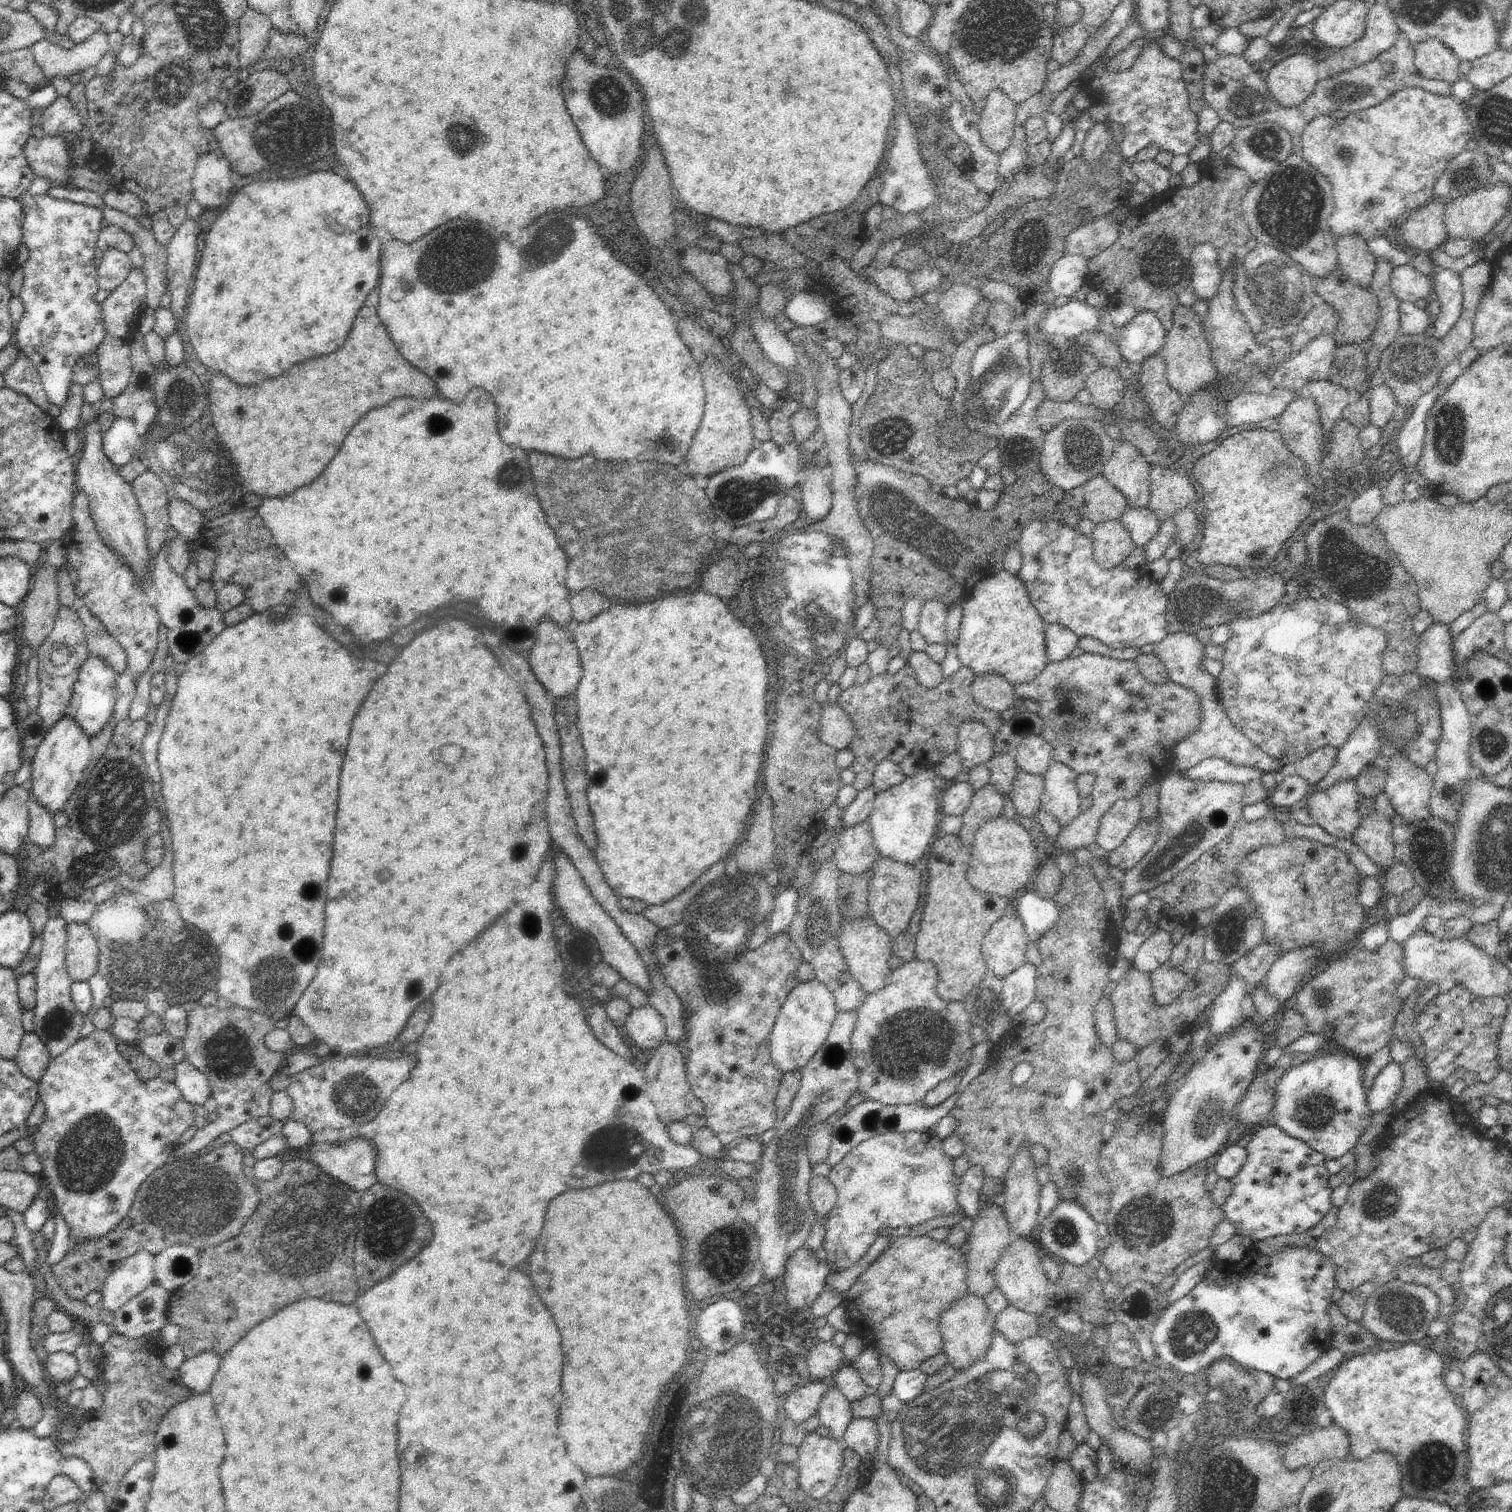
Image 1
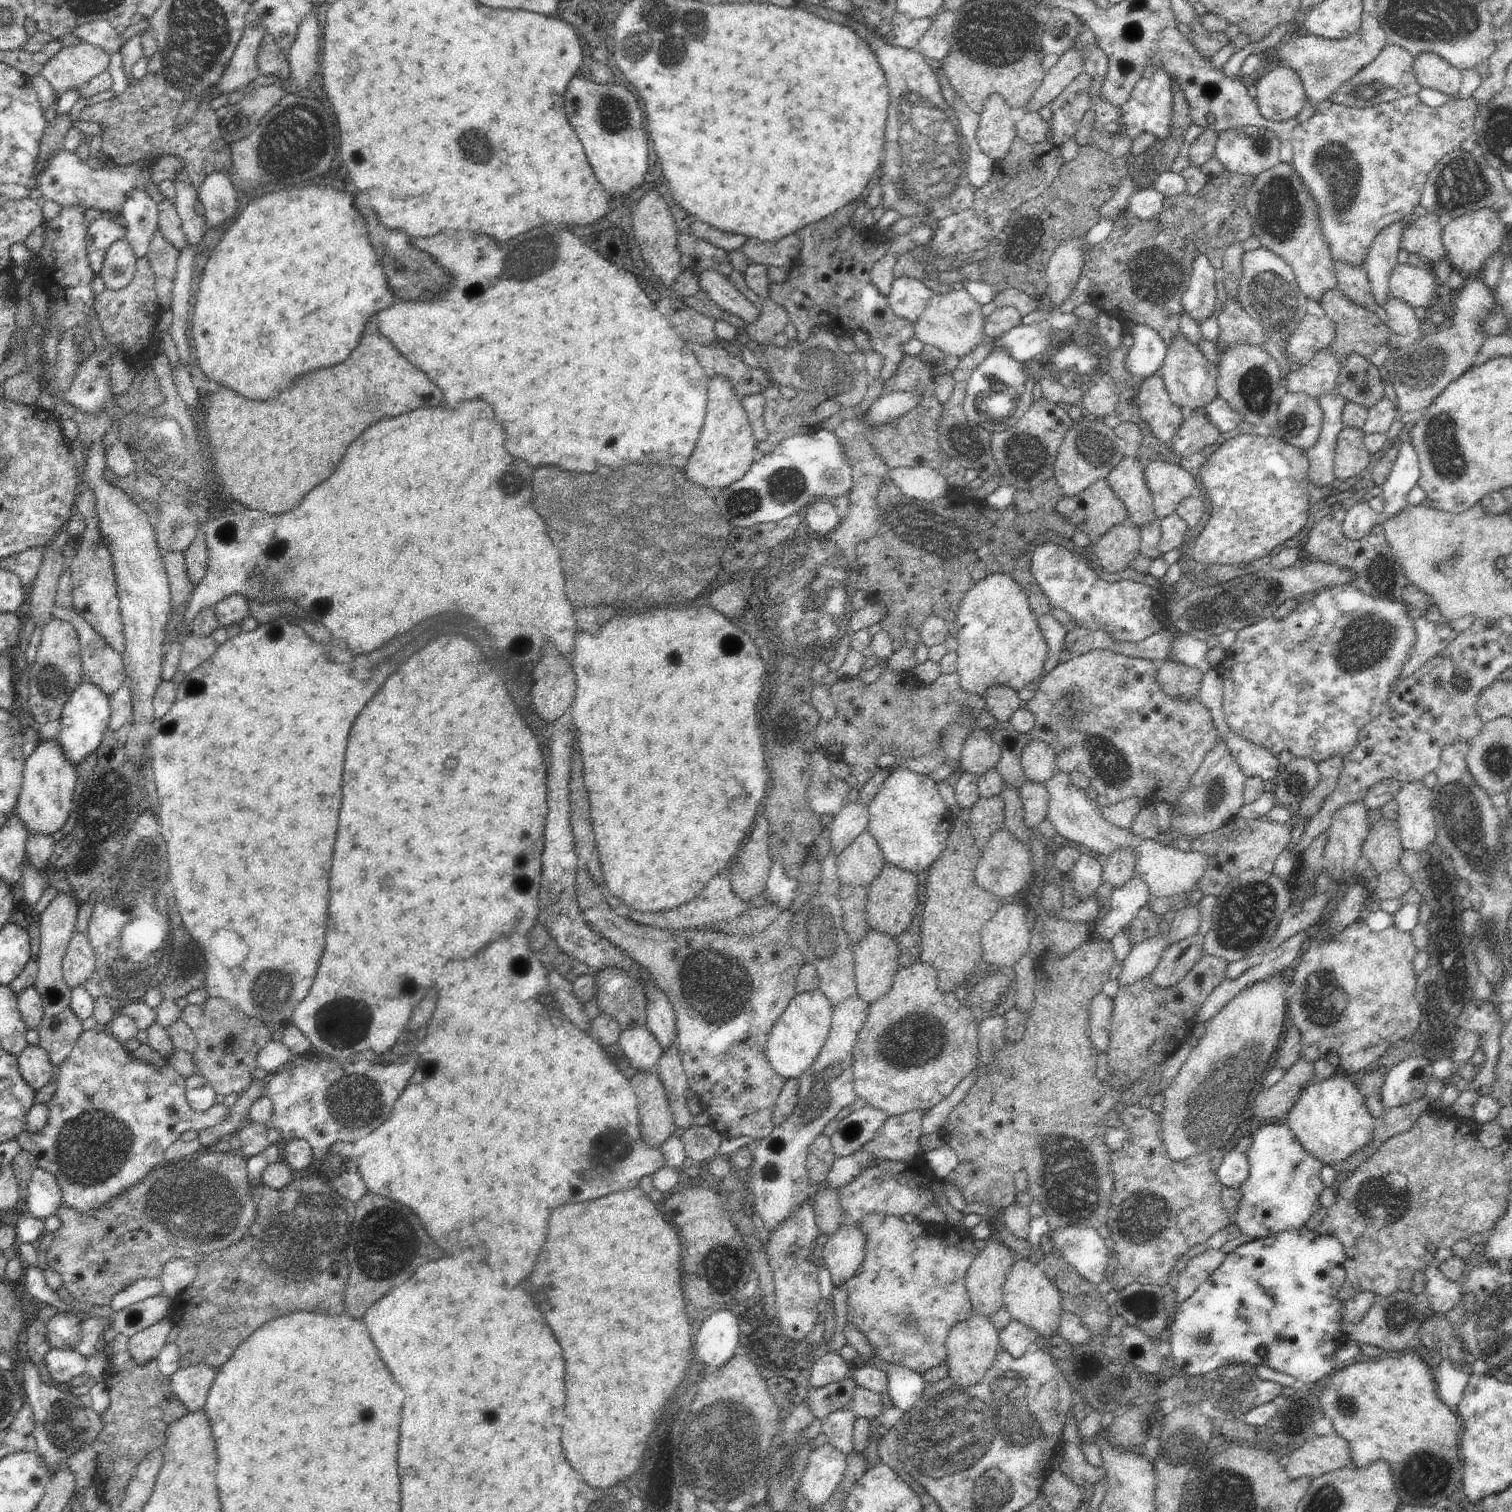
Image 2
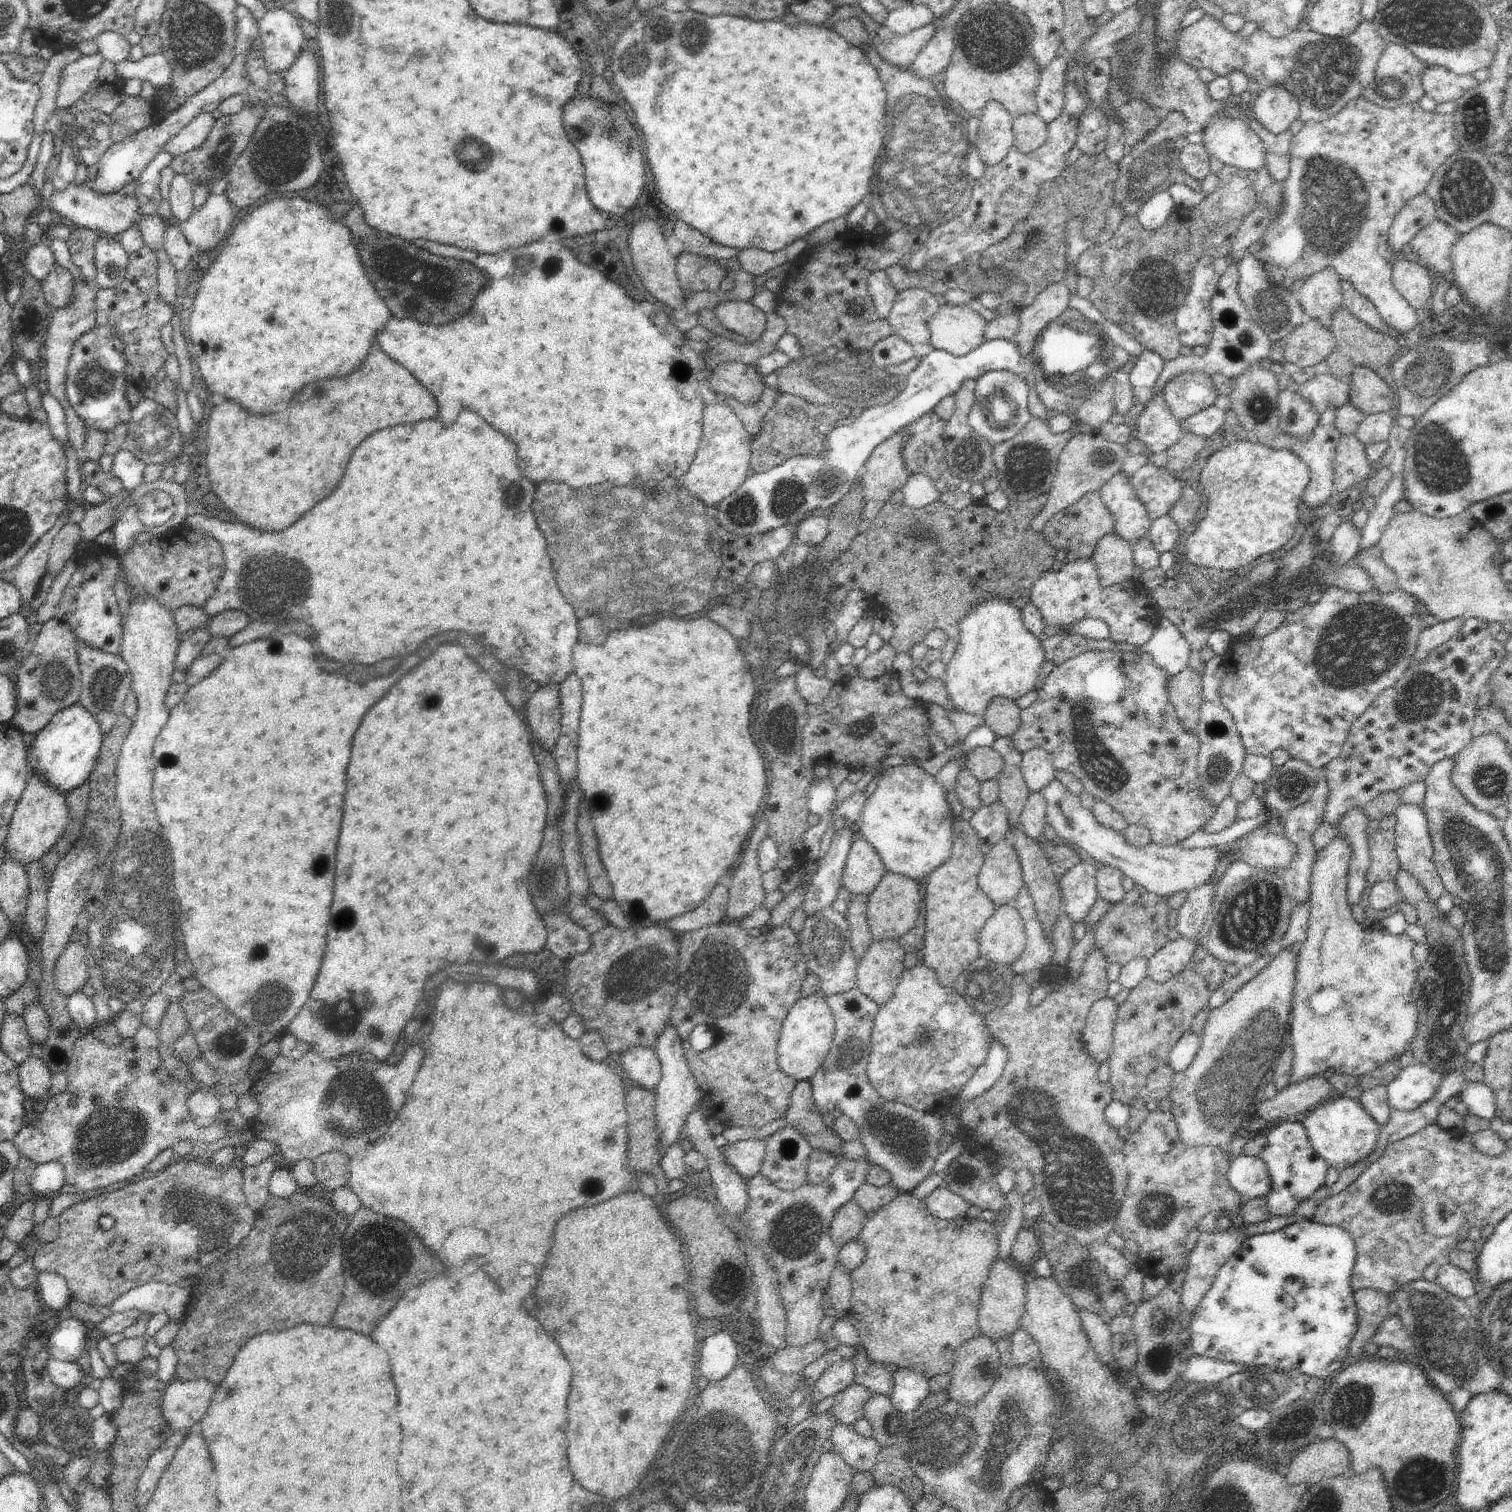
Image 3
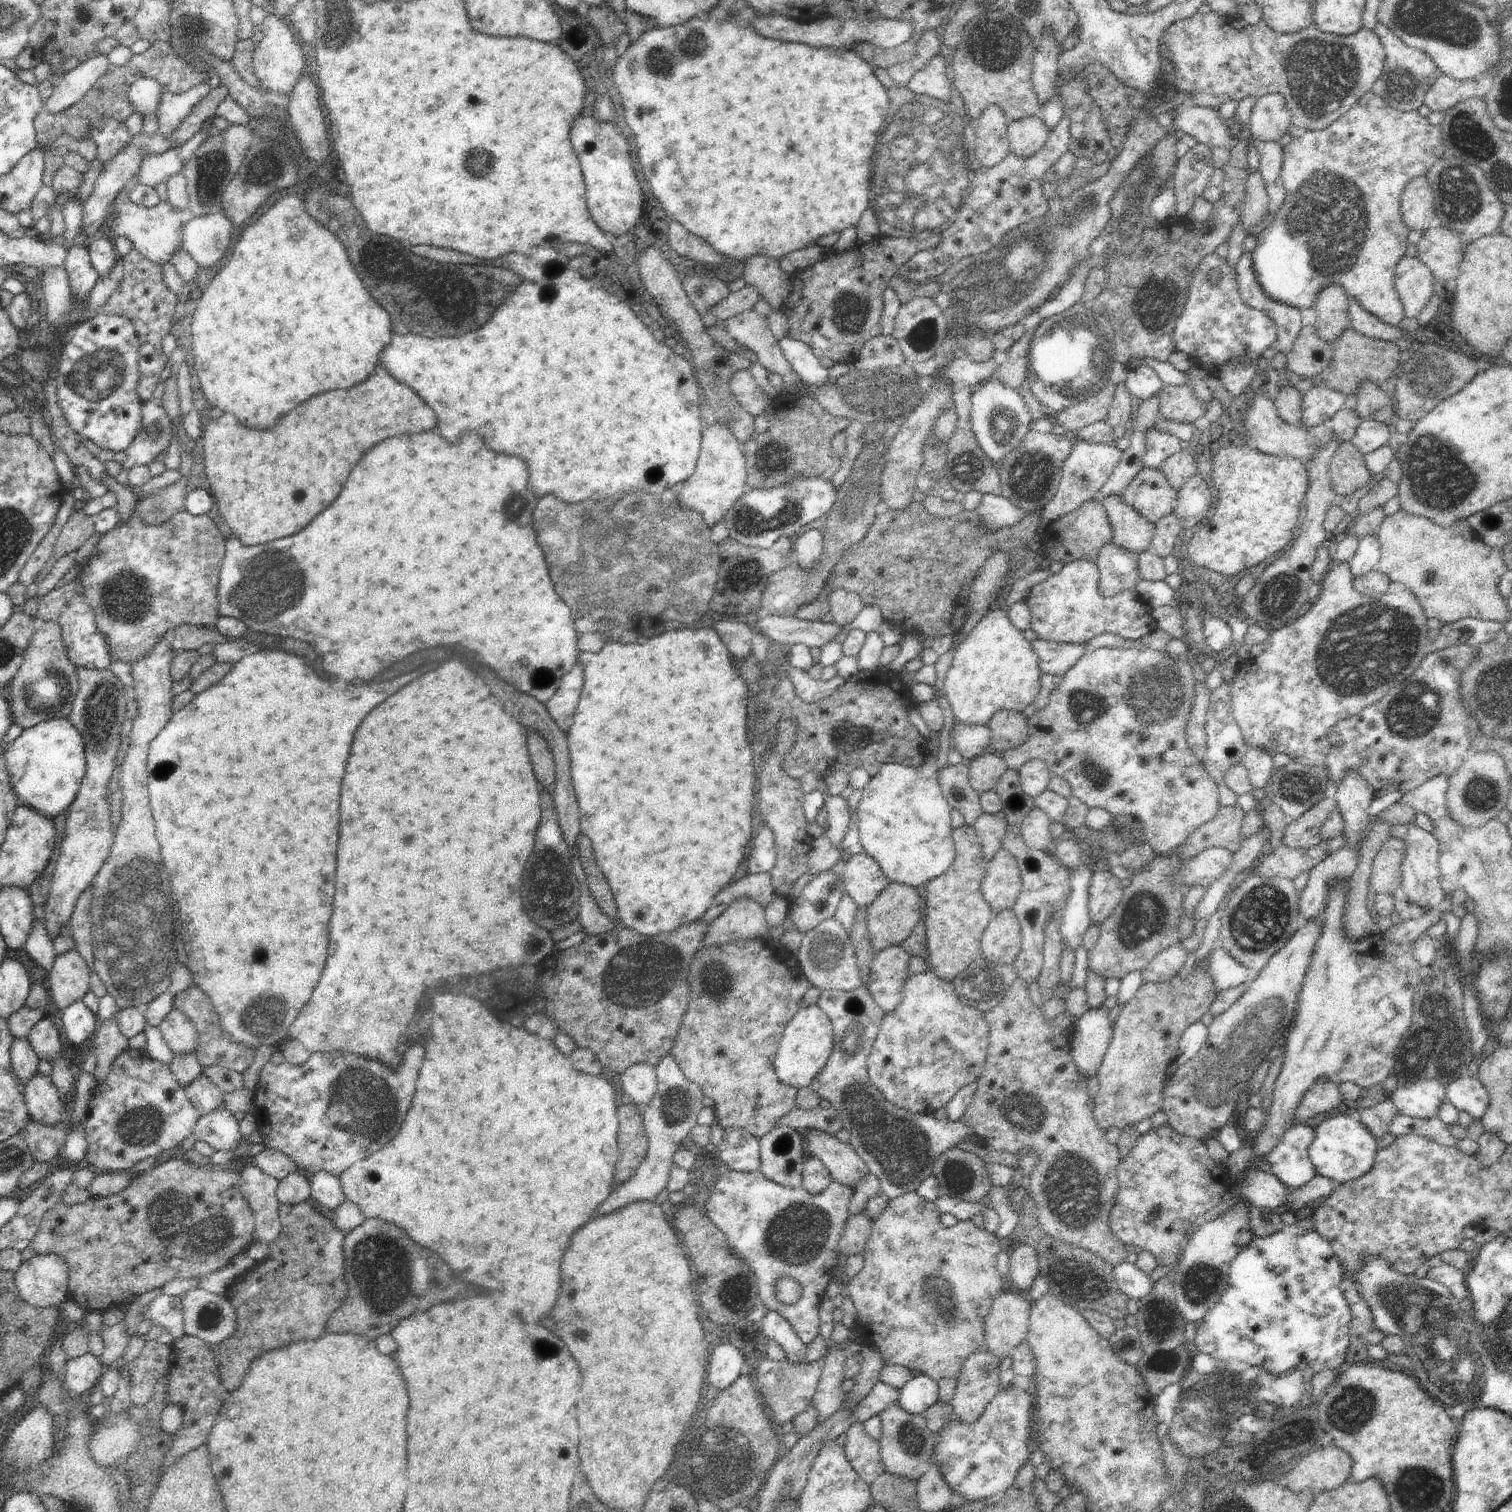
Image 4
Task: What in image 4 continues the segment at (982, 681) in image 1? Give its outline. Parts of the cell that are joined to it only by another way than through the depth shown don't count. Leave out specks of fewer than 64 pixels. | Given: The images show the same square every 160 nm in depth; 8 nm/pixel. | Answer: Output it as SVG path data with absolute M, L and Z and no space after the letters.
M1004 709L996 711L988 727L991 730L991 746L996 752L1014 750L1028 740L1029 728L1023 713Z

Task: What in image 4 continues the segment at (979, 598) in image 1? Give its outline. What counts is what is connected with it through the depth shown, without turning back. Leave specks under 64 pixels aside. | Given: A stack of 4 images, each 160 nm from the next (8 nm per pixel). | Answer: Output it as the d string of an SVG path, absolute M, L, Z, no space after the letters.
M1005 607L994 608L978 624L969 631L958 645L952 664L941 685L943 705L948 711L949 718L964 725L988 726L992 715L999 710L1011 710L1022 713L1037 699L1042 672L1036 651L1031 647L1023 631L1018 630L1008 618Z

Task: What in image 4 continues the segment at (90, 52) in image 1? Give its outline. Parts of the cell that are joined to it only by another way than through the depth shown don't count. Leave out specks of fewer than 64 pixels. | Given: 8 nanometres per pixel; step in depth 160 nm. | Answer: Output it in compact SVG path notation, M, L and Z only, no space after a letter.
M98 54L70 69L55 86L44 110L57 115L78 102L108 70L109 63L106 55Z

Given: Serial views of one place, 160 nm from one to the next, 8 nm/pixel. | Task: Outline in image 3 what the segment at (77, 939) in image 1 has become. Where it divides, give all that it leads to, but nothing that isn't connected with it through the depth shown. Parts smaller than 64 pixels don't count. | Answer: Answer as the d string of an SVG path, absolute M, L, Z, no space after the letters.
M81 941L69 942L55 964L54 980L58 990L69 998L81 991L90 978L87 957L89 947Z

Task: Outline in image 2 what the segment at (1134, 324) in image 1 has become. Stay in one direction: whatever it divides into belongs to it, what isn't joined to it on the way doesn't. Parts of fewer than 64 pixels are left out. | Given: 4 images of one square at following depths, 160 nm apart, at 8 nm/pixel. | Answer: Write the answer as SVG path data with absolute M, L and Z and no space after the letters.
M1146 325L1130 327L1133 343L1125 360L1125 369L1130 376L1150 378L1163 365L1167 346L1158 332Z

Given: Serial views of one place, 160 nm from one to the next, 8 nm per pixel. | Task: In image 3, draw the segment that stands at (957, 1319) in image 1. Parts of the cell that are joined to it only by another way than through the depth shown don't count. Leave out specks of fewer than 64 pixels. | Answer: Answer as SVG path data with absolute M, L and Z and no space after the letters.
M980 1334L961 1344L957 1348L955 1363L951 1370L953 1377L948 1388L948 1397L967 1407L979 1403L994 1384L996 1373L1003 1366L1001 1360L1002 1354L996 1342L988 1335Z

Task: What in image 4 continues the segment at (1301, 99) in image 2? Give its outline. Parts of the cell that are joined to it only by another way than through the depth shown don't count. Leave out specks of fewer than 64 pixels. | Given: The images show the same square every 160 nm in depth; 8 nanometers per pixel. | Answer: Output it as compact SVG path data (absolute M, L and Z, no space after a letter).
M1266 93L1251 109L1250 121L1244 136L1249 141L1278 143L1291 127L1291 112L1284 97L1278 93Z

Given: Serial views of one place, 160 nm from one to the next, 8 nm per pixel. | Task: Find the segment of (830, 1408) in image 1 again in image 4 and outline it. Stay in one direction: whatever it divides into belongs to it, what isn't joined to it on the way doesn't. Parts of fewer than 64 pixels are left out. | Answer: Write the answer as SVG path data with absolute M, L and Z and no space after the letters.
M852 1423L846 1434L845 1455L858 1476L870 1485L885 1472L879 1441L864 1430L863 1423Z

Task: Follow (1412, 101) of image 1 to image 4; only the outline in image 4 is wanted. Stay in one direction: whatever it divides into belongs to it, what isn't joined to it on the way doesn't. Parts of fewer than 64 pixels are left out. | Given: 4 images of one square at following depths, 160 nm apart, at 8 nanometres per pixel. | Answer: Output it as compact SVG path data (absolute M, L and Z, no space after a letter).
M1372 90L1368 91L1344 116L1338 118L1331 125L1319 131L1306 131L1297 141L1287 144L1283 148L1283 163L1280 173L1282 184L1286 194L1283 205L1280 207L1276 218L1270 226L1259 232L1257 243L1252 253L1254 276L1260 283L1262 290L1270 300L1288 304L1299 308L1303 313L1315 308L1315 302L1319 292L1328 285L1335 283L1345 288L1345 293L1350 299L1358 299L1362 308L1377 316L1385 323L1399 326L1408 325L1402 301L1394 286L1394 273L1397 262L1405 254L1409 242L1407 241L1410 229L1405 225L1399 206L1401 196L1408 180L1426 174L1436 162L1446 156L1447 150L1442 140L1440 125L1432 125L1428 117L1423 117L1417 111L1402 112L1394 107L1388 106Z

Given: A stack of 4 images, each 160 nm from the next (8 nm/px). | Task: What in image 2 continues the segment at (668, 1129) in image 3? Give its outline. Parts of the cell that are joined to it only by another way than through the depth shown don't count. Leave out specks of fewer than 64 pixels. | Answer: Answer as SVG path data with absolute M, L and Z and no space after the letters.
M650 986L647 997L649 1006L646 1028L657 1038L663 1052L666 1052L678 1042L675 1010L664 990Z

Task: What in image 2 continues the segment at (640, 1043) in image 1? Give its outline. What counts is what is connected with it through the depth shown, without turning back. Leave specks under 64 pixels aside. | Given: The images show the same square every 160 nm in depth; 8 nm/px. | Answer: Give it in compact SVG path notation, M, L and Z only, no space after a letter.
M646 1026L624 1031L619 1035L618 1044L638 1073L656 1070L663 1050Z

